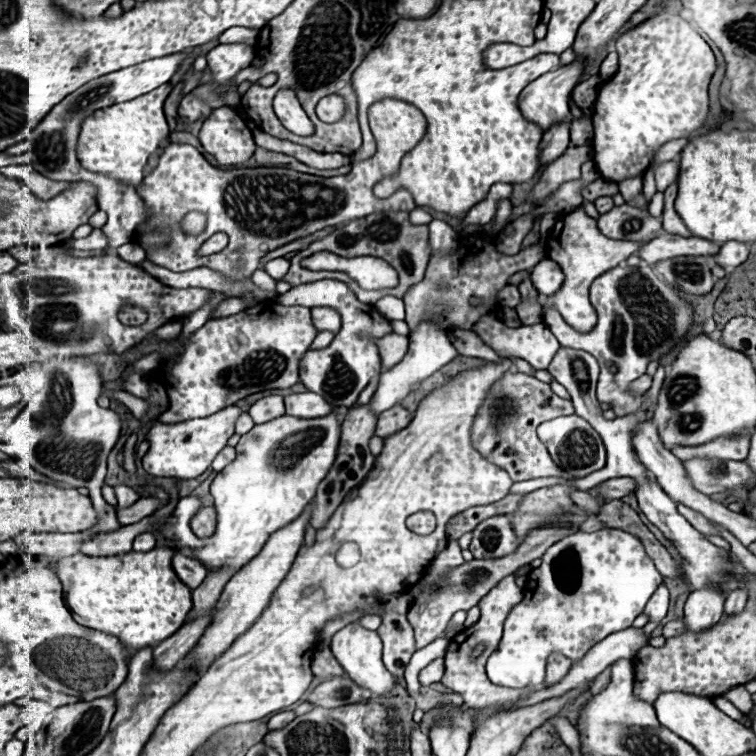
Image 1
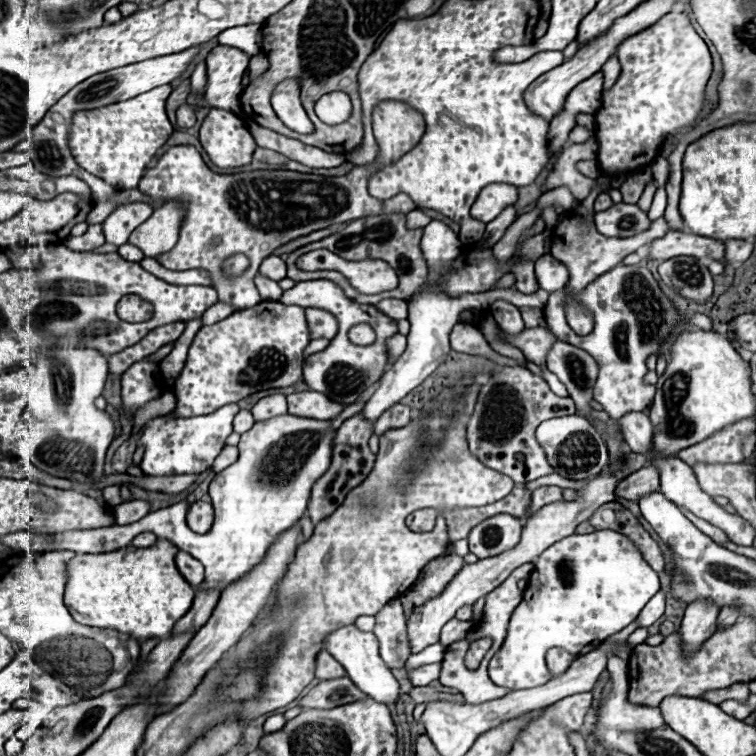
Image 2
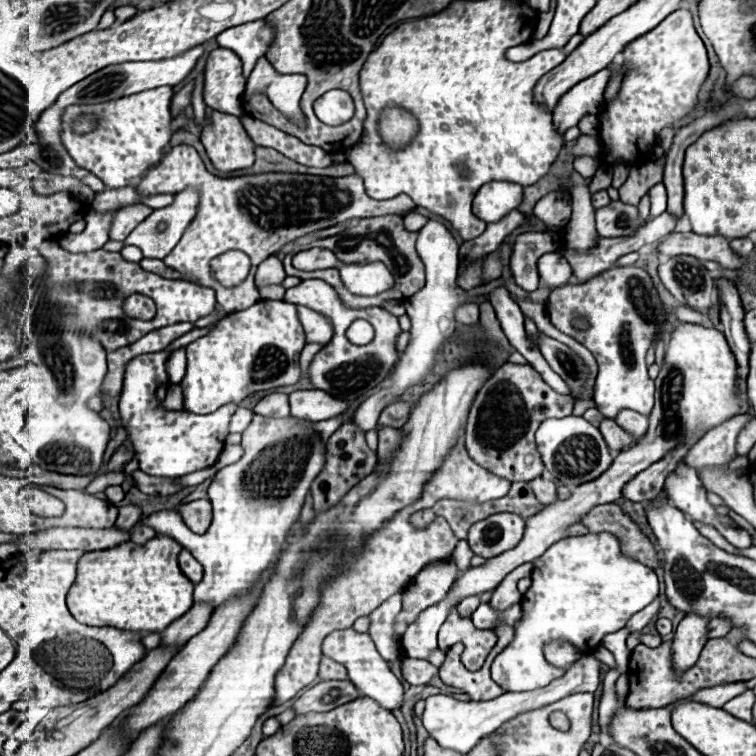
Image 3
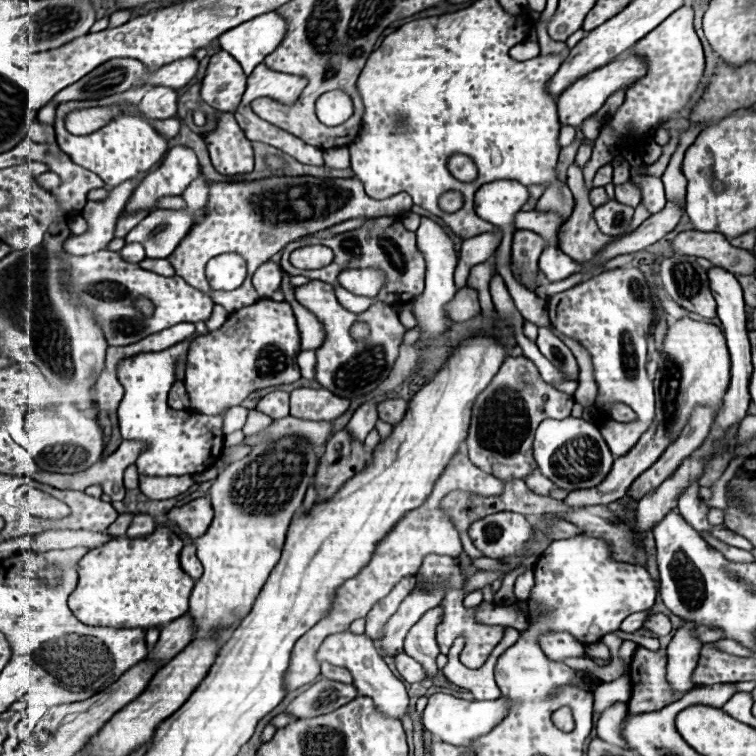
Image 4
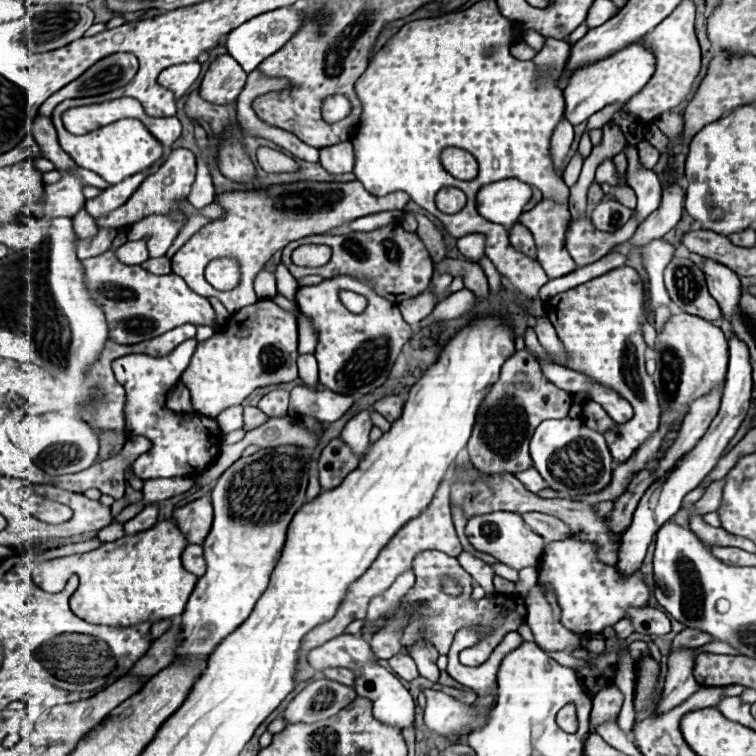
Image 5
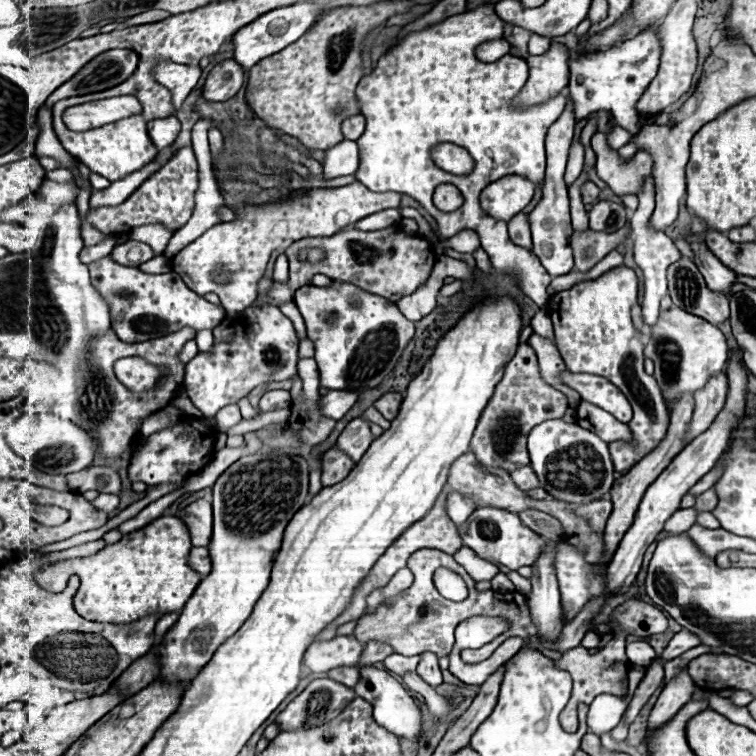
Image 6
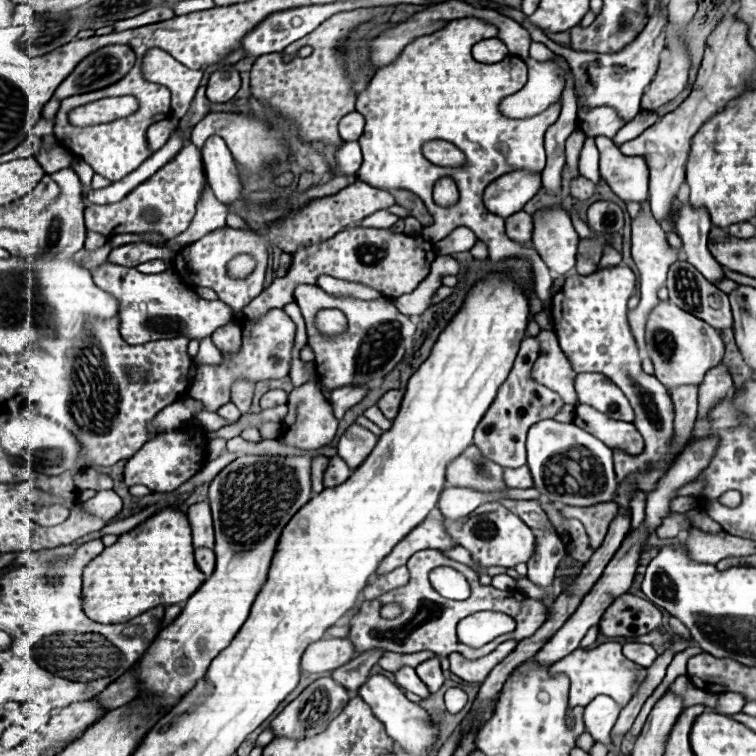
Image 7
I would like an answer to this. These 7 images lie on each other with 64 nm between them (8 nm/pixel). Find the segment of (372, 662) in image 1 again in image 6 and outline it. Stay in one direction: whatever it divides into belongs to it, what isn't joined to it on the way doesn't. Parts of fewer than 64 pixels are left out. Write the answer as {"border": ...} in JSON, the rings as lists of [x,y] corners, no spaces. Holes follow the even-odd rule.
{"border":[[[336,636],[326,642],[310,644],[304,654],[304,664],[310,672],[328,672],[338,666],[358,666],[364,648],[366,646],[352,636]],[[362,666],[360,680],[358,680],[358,686],[354,690],[360,698],[368,700],[374,706],[374,720],[380,726],[388,728],[390,732],[394,732],[400,738],[414,738],[414,740],[420,738],[420,710],[416,706],[416,700],[386,670],[380,670],[374,666]]]}

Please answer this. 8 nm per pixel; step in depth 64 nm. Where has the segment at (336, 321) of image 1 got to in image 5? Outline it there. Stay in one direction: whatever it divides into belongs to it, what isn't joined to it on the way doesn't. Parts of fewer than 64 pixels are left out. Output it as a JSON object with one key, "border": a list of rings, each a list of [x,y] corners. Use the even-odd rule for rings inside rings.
{"border":[[[282,262],[276,266],[276,278],[278,278],[278,294],[286,296],[286,298],[294,304],[294,308],[298,310],[296,300],[294,300],[296,290],[298,290],[298,282],[296,282],[296,278],[286,270],[286,266],[284,266]],[[298,310],[298,332],[300,332],[298,352],[300,354],[312,354],[316,344],[318,344],[318,334],[316,334],[310,318],[306,318],[300,310]]]}

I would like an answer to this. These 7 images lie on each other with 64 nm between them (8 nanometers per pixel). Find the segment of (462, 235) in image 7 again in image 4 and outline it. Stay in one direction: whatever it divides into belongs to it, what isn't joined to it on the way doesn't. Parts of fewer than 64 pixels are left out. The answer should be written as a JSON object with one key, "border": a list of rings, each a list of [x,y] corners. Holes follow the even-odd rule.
{"border":[[[496,228],[494,232],[486,232],[482,236],[474,236],[474,238],[462,242],[462,250],[460,250],[458,266],[456,266],[456,286],[458,288],[466,286],[466,280],[470,274],[468,270],[472,266],[488,260],[492,256],[492,252],[496,250],[500,240],[502,240],[502,230]]]}

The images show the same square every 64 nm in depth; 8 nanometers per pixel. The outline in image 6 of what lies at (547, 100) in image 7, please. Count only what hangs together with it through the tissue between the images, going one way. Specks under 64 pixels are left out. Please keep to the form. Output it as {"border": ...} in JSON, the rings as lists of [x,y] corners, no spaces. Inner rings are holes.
{"border":[[[552,42],[546,54],[528,56],[526,62],[530,66],[530,78],[524,90],[520,92],[520,102],[536,104],[566,88],[568,56],[570,56],[570,50],[560,42]]]}

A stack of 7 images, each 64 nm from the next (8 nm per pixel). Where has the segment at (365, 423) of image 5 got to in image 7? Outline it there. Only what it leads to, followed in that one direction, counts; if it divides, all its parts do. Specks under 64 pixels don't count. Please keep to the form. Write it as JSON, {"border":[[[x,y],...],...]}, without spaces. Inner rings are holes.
{"border":[[[354,422],[352,426],[348,426],[344,436],[338,440],[336,448],[338,448],[338,454],[350,466],[350,470],[354,470],[370,454],[370,450],[374,448],[376,440],[378,440],[378,436],[374,436],[370,430],[366,430],[364,426]]]}

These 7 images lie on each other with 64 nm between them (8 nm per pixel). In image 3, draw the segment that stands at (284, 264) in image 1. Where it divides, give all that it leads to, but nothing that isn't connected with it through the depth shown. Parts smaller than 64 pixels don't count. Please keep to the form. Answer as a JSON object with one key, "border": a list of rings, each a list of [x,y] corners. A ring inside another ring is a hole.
{"border":[[[276,256],[266,258],[256,272],[256,286],[264,286],[264,284],[280,284],[286,278],[284,274],[284,266]]]}

